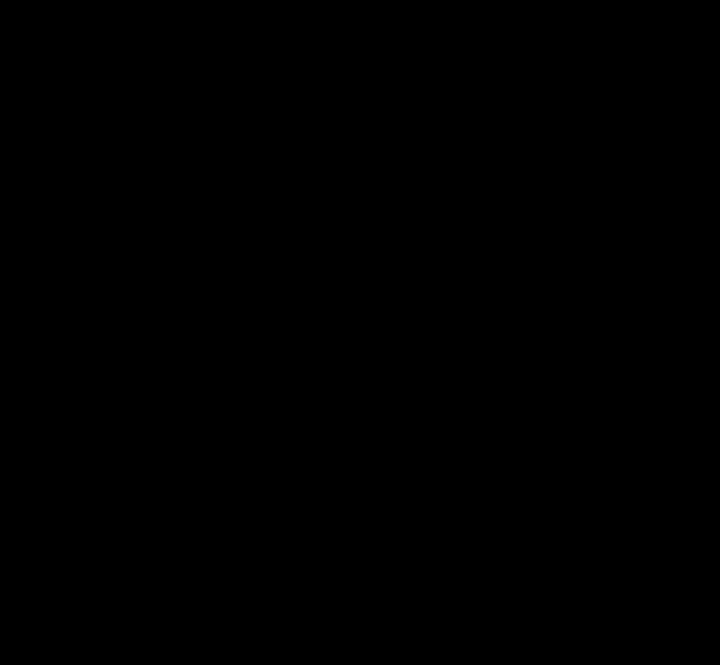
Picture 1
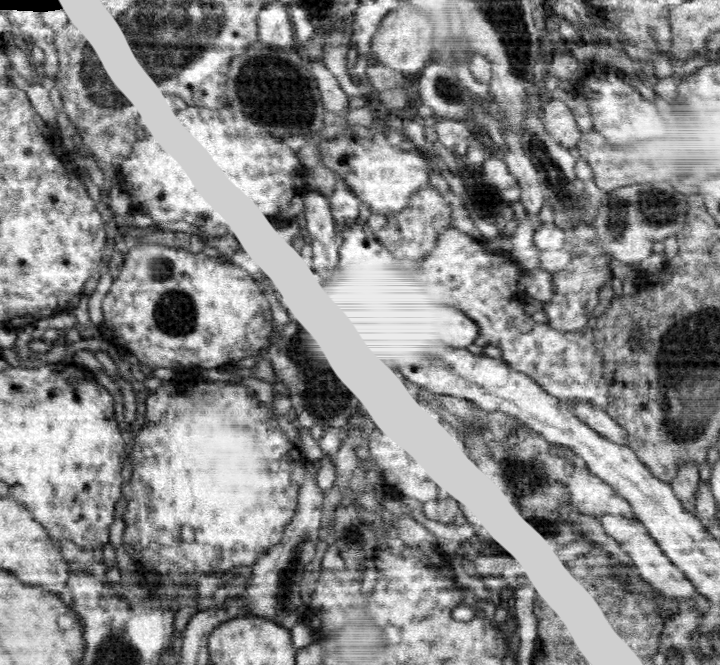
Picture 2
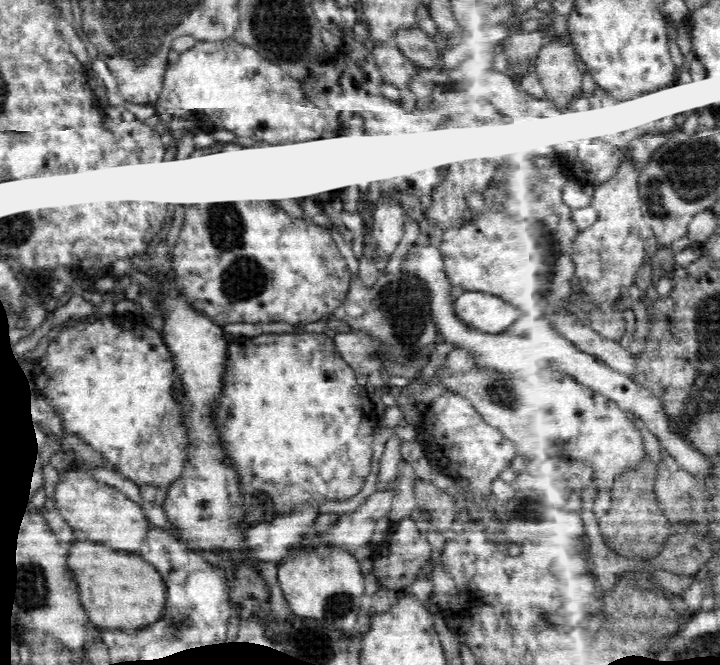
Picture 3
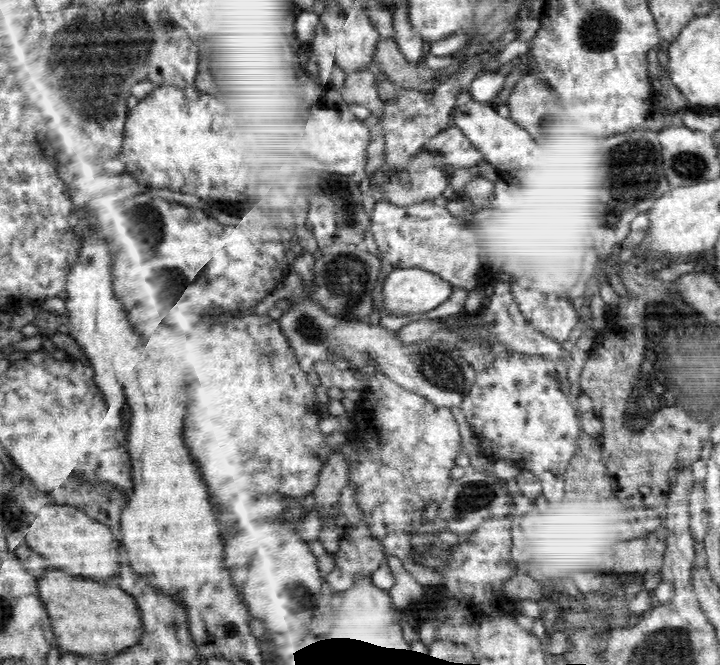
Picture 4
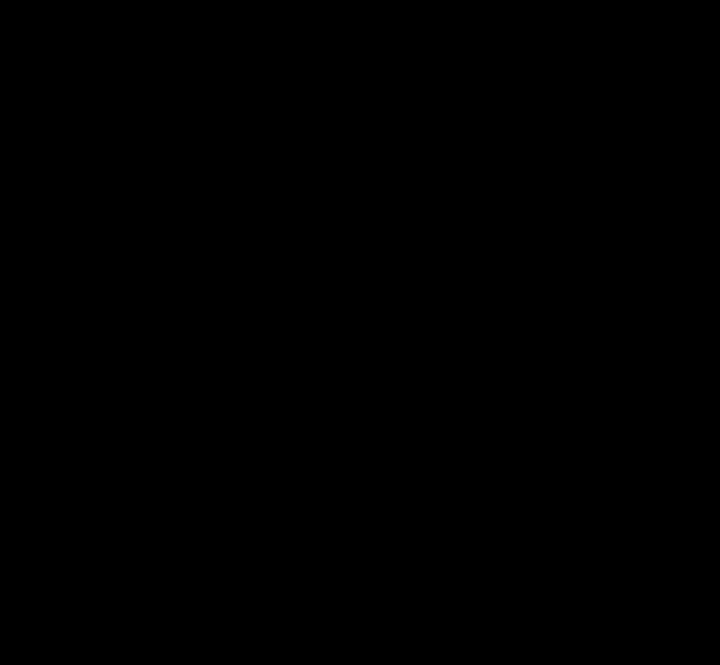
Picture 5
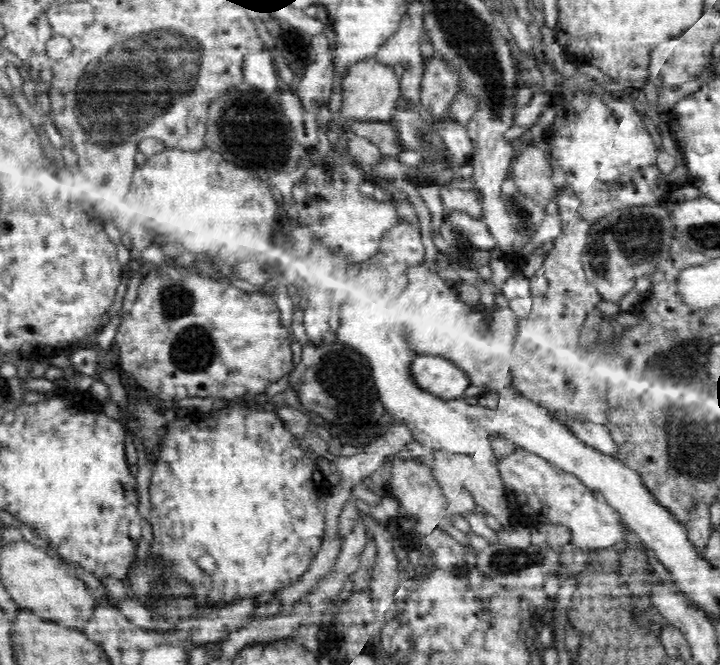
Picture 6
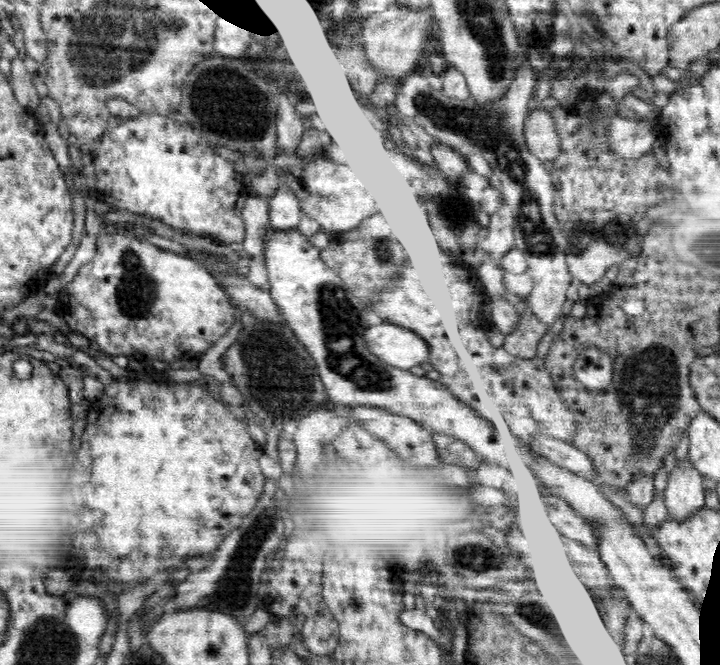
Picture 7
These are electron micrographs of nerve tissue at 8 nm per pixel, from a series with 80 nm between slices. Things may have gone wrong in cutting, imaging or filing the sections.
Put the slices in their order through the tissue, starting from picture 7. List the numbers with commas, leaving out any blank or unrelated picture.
7, 2, 6, 3, 4

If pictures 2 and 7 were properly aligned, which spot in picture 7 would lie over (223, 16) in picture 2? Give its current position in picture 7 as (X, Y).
(185, 20)

